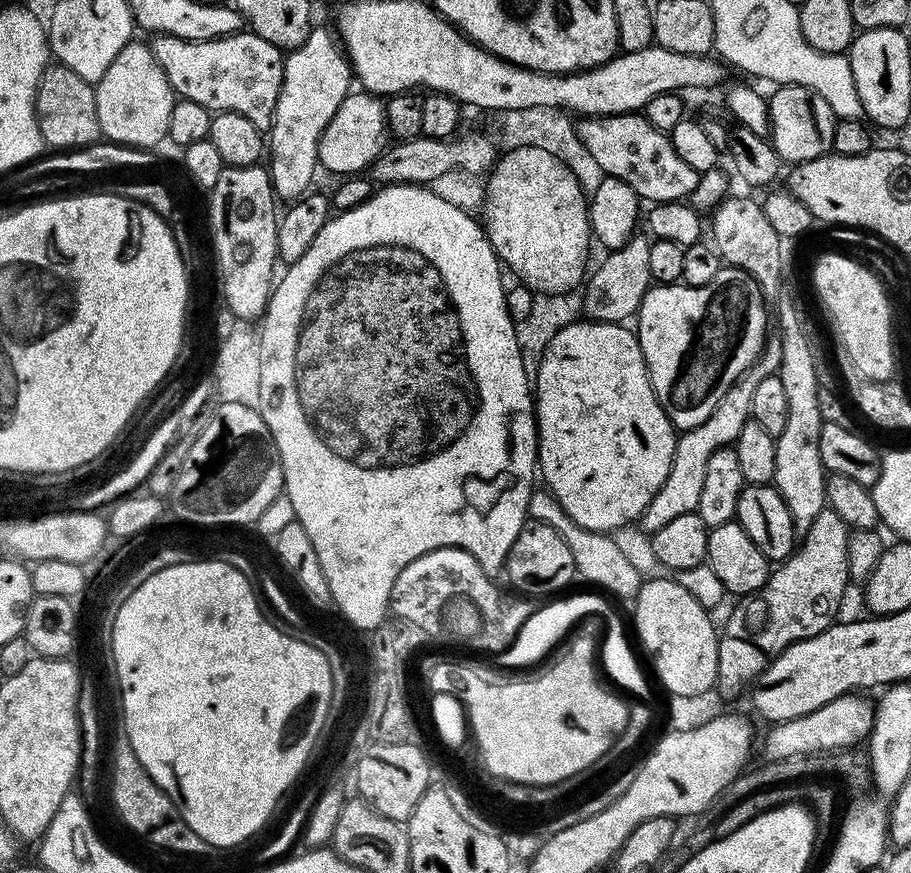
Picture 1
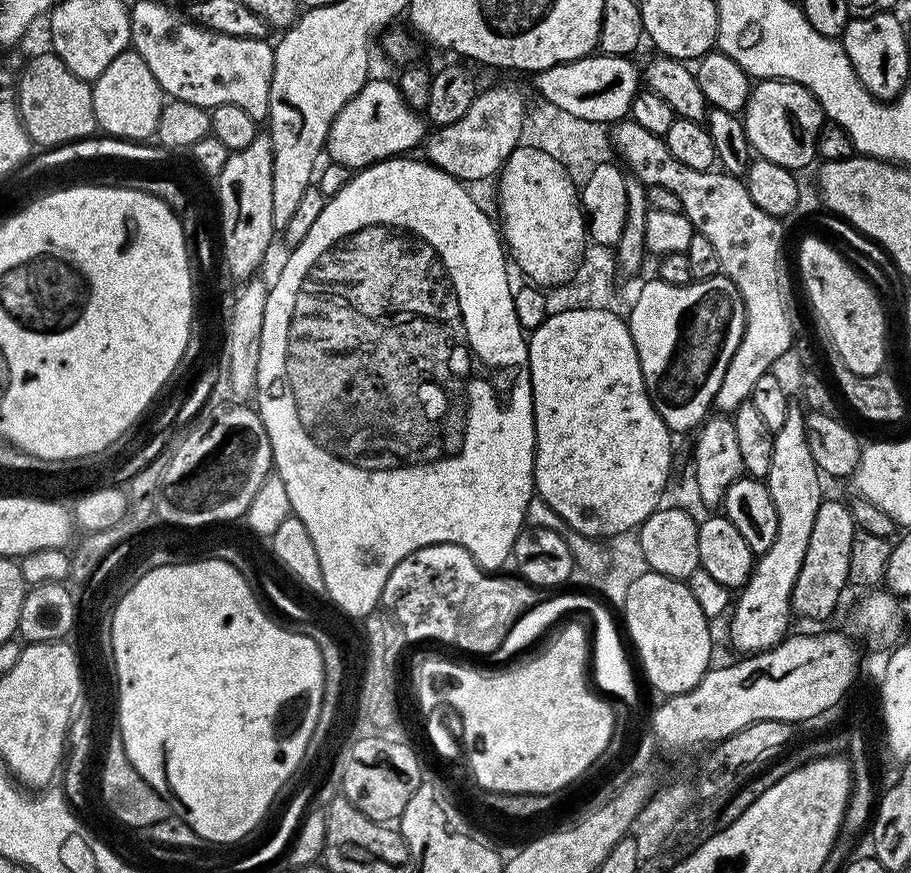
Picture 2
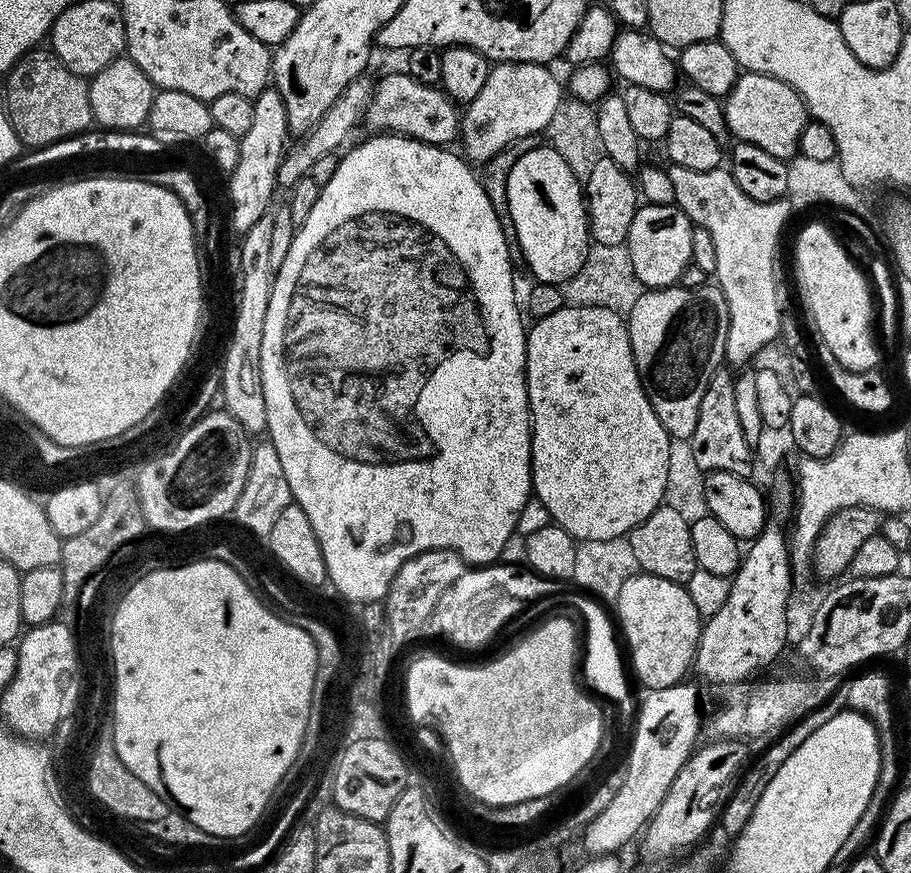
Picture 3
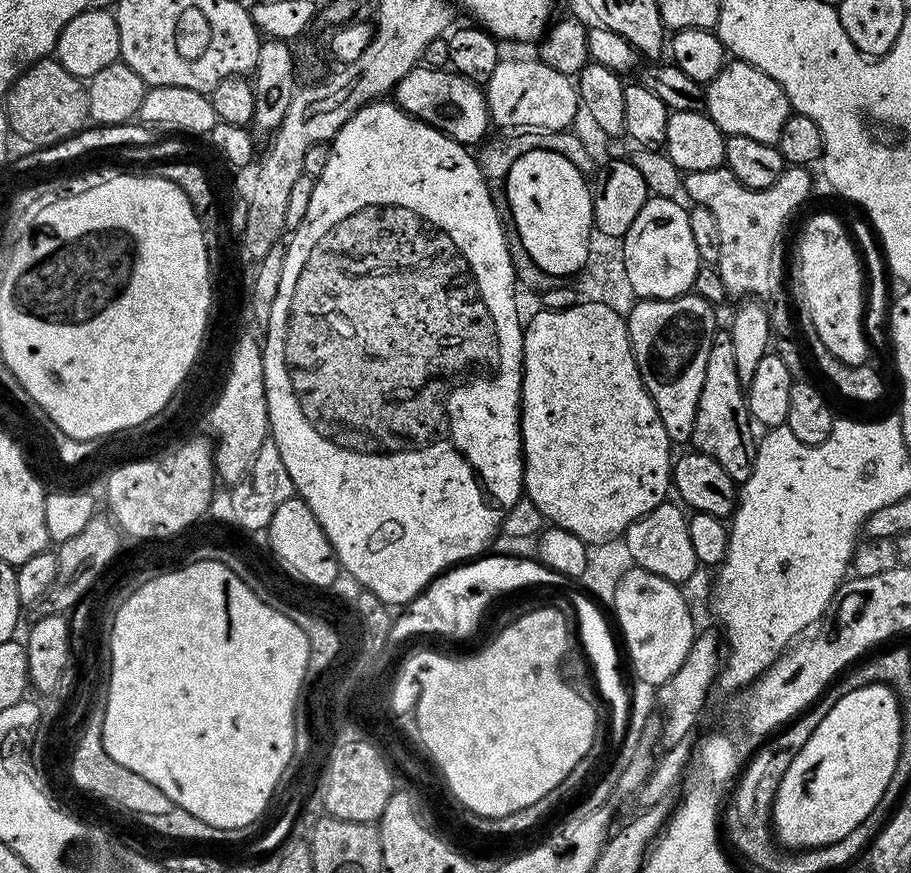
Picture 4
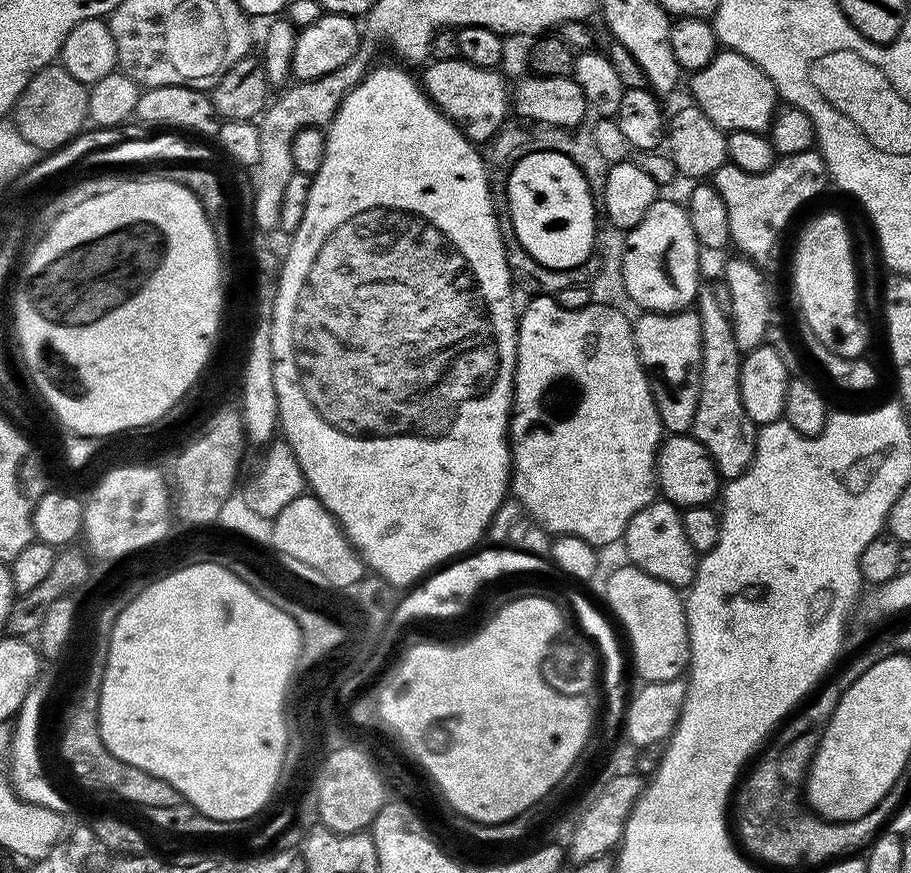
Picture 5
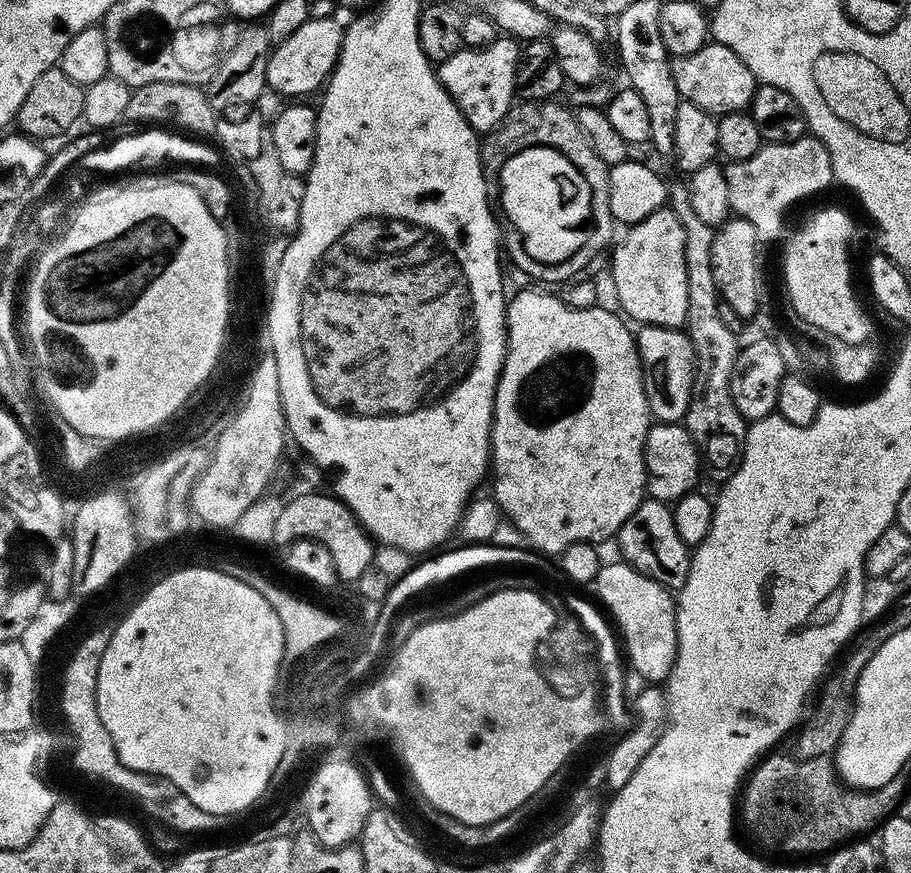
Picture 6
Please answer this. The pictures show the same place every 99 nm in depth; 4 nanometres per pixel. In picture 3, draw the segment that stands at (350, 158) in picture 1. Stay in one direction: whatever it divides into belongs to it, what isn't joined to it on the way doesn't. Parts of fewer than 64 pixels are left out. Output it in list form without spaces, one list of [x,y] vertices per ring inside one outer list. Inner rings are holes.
[[[400,70],[400,72],[392,72],[389,76],[384,76],[379,81],[378,79],[375,81],[374,87],[372,89],[372,97],[370,98],[370,102],[368,103],[368,108],[364,112],[363,123],[366,125],[368,123],[368,132],[372,134],[399,134],[401,136],[411,136],[413,140],[421,140],[422,142],[426,142],[427,144],[439,144],[441,146],[451,145],[451,140],[454,141],[461,135],[461,117],[462,112],[458,107],[455,100],[452,100],[445,94],[443,88],[435,85],[435,84],[420,84],[415,80],[413,76],[408,75],[407,71]]]

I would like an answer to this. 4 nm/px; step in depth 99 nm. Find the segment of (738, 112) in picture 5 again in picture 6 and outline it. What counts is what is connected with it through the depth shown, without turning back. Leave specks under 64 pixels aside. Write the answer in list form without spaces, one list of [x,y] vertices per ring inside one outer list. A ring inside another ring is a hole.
[[[715,42],[704,44],[702,50],[694,50],[694,54],[675,57],[672,60],[672,73],[681,100],[694,102],[694,106],[717,118],[751,109],[758,87],[756,75],[750,66],[746,66],[746,62],[742,62],[742,58],[738,58],[730,46]]]

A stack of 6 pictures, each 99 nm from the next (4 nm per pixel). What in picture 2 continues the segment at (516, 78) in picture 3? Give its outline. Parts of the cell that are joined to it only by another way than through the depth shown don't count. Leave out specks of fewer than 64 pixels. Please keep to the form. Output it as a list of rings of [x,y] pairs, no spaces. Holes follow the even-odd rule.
[[[510,84],[479,91],[469,110],[450,126],[433,129],[422,145],[425,159],[444,173],[465,183],[495,177],[509,154],[519,147],[520,129],[526,113],[521,90]]]

